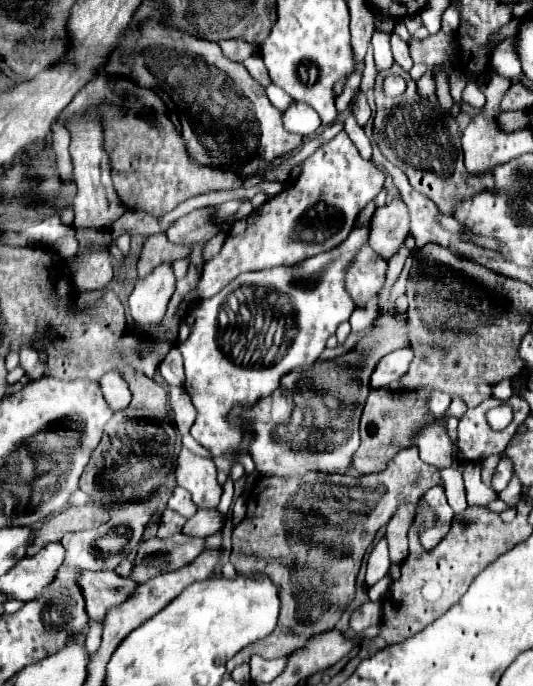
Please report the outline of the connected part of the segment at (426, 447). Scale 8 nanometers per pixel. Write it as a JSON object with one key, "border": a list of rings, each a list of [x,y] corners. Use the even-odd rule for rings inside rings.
{"border":[[[436,418],[432,424],[424,424],[424,428],[416,430],[416,436],[412,438],[420,450],[422,462],[436,468],[452,466],[452,440],[446,432],[446,418]]]}

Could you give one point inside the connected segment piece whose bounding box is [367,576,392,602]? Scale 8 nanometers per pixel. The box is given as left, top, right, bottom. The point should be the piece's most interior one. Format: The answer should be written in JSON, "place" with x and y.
{"place":[375,593]}

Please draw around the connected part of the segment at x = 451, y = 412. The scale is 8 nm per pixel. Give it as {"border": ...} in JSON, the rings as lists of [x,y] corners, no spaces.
{"border":[[[456,396],[456,398],[450,402],[450,406],[448,406],[448,410],[446,410],[446,416],[448,416],[448,418],[460,418],[464,412],[466,412],[466,402]]]}

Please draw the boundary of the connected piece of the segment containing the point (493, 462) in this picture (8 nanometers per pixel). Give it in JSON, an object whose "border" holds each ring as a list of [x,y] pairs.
{"border":[[[491,455],[483,461],[482,464],[482,481],[484,484],[491,484],[492,476],[499,461],[499,455]]]}

